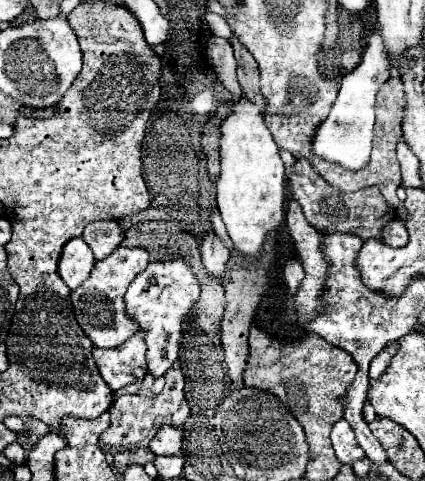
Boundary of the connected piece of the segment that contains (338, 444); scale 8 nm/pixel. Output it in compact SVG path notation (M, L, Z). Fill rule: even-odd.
M340 419L340 421L334 423L330 439L332 439L333 448L336 451L336 457L342 463L352 465L356 459L364 457L364 451L356 443L354 431L352 431L352 427L350 427L350 423L346 419Z

